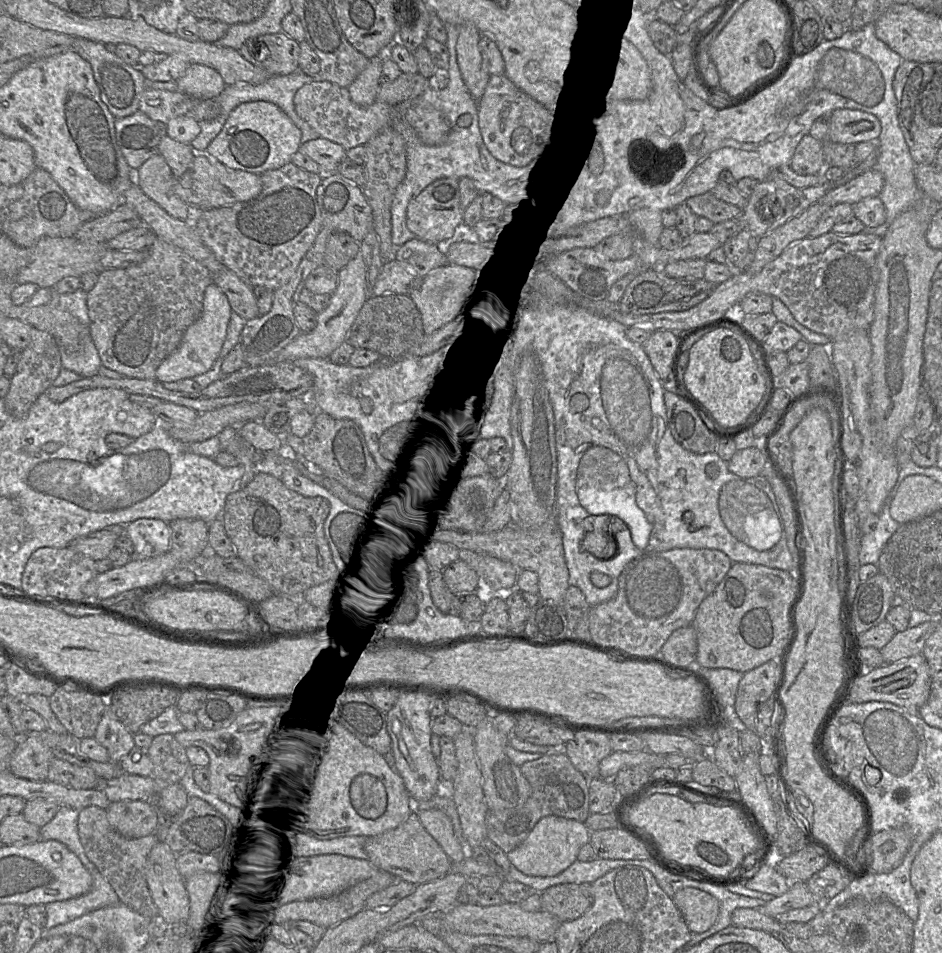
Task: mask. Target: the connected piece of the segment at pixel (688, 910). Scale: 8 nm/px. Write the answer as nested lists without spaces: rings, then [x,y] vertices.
[[[685,887],[672,897],[692,934],[709,930],[719,914],[719,901],[697,888]]]

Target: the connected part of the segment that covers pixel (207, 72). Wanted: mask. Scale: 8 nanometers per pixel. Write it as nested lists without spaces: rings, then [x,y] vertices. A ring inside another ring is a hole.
[[[191,63],[176,83],[178,91],[200,99],[215,98],[226,86],[215,69],[198,63]]]

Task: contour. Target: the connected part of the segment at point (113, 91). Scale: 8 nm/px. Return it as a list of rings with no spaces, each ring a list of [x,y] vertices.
[[[75,37],[72,49],[90,63],[101,99],[115,118],[126,117],[139,110],[140,98],[146,88],[146,79],[138,66],[124,62],[115,54],[113,48],[86,38]]]

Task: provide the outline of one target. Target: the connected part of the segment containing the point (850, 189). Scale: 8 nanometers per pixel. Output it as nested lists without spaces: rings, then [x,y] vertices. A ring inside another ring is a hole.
[[[873,168],[843,185],[832,187],[818,202],[827,206],[839,203],[853,205],[866,197],[878,196],[883,186],[883,175]]]

